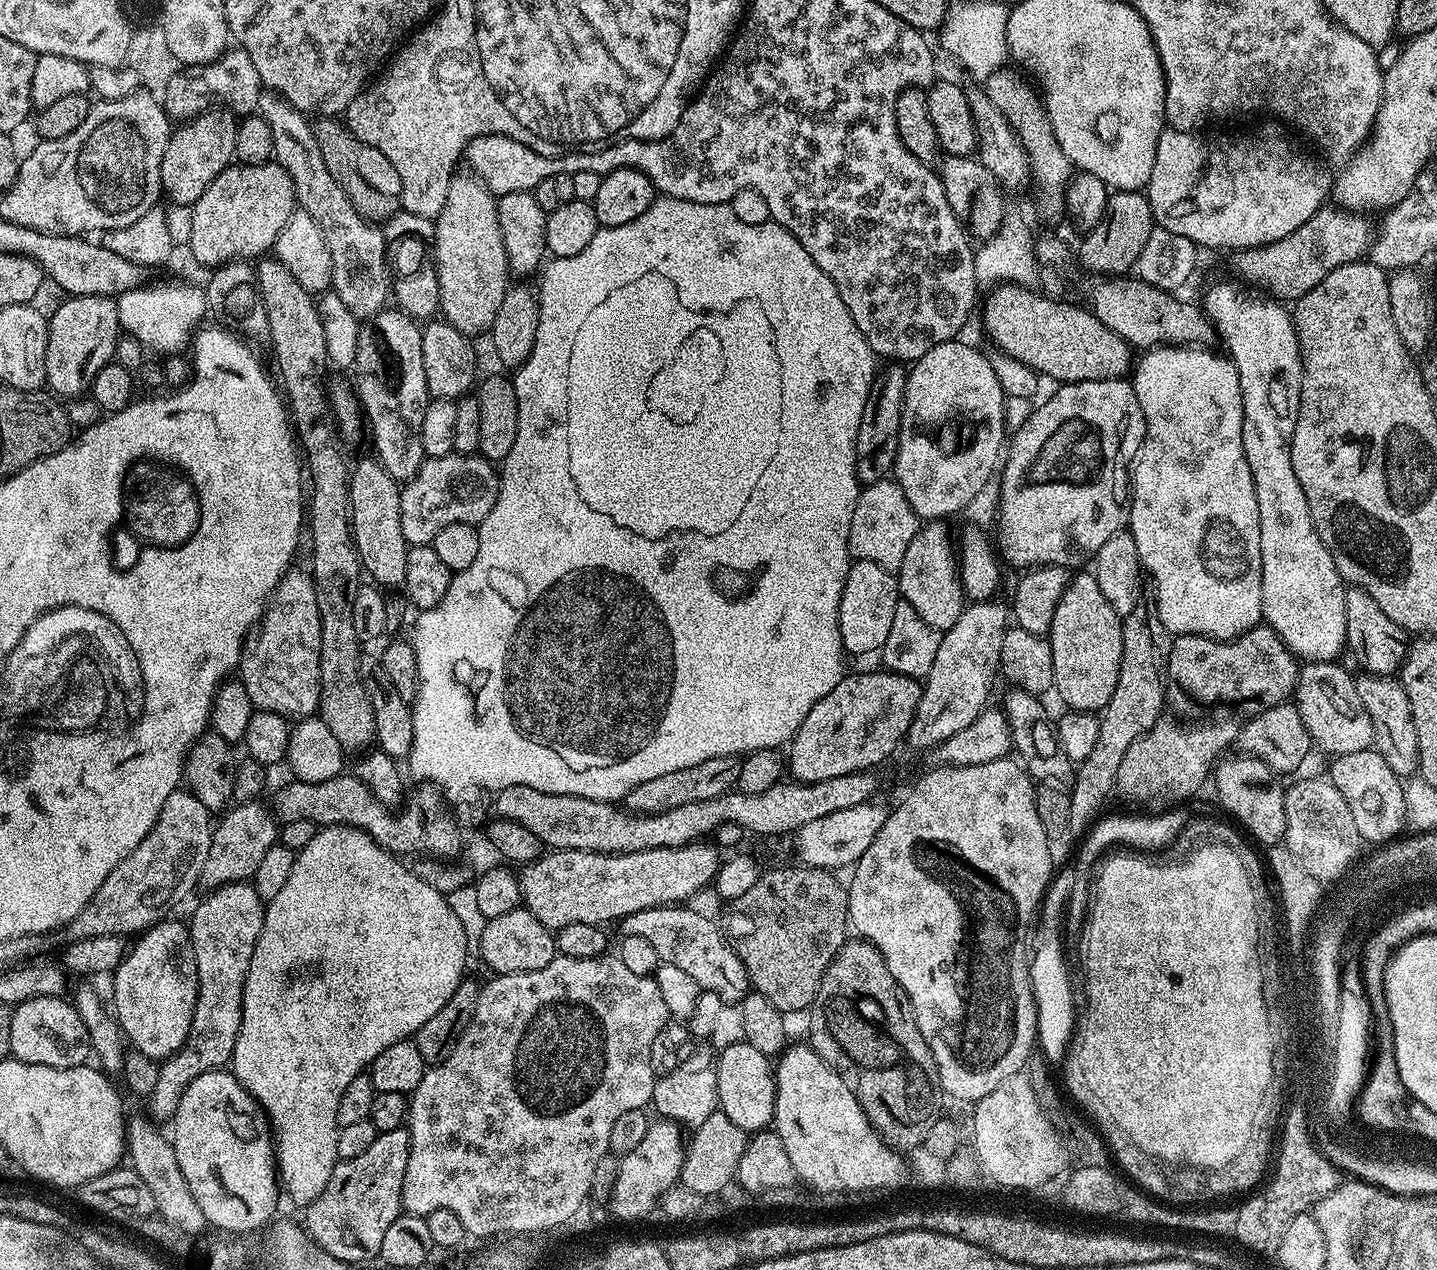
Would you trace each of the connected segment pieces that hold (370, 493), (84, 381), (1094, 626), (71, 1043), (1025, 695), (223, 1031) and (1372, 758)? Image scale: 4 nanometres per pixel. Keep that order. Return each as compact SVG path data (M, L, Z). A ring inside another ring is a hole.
M368 454L361 458L357 464L353 463L348 478L348 506L350 509L350 523L352 525L352 542L356 546L356 555L360 561L360 567L368 572L377 585L388 590L396 590L403 585L406 574L406 554L410 547L404 541L402 524L400 522L400 489L401 485L380 465L375 455Z
M68 296L48 316L48 341L46 342L46 384L57 392L57 397L75 398L89 391L102 366L113 363L116 354L116 341L122 329L116 301L110 296Z
M1077 571L1068 581L1058 610L1054 610L1054 622L1046 637L1054 658L1054 692L1060 695L1065 709L1096 714L1108 705L1122 666L1123 629L1121 616L1098 590L1095 575Z
M39 996L12 1008L10 1046L15 1059L51 1068L73 1068L89 1059L88 1031L75 1003L66 1001L59 996Z
M1009 687L1004 696L1002 711L1012 739L1012 747L1019 763L1023 765L1029 776L1036 782L1064 782L1073 775L1074 762L1066 758L1062 746L1056 737L1056 725L1053 717L1048 717L1039 695L1021 688Z
M225 883L211 889L206 896L208 897L193 910L192 920L190 919L198 978L190 1034L186 1034L184 1045L160 1064L158 1082L146 1097L147 1115L156 1122L171 1121L186 1086L190 1086L190 1082L194 1082L198 1074L223 1069L231 1061L234 1042L238 1038L242 1022L246 970L250 970L250 958L254 954L258 934L262 934L265 905L251 883Z
M1367 748L1354 754L1342 754L1331 761L1330 772L1331 768L1331 782L1338 794L1346 798L1346 806L1350 806L1350 814L1354 814L1354 826L1358 826L1361 841L1368 843L1369 840L1372 846L1383 846L1405 831L1404 784L1401 777L1390 770L1390 762L1386 762L1380 752Z

